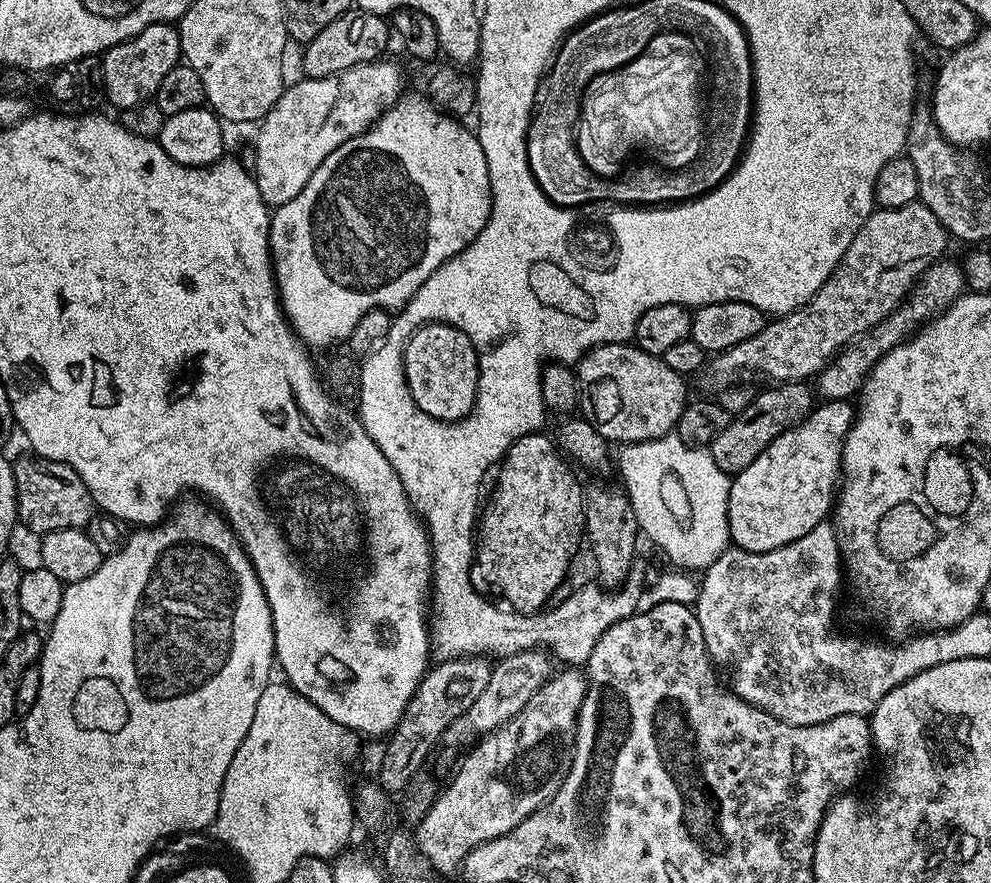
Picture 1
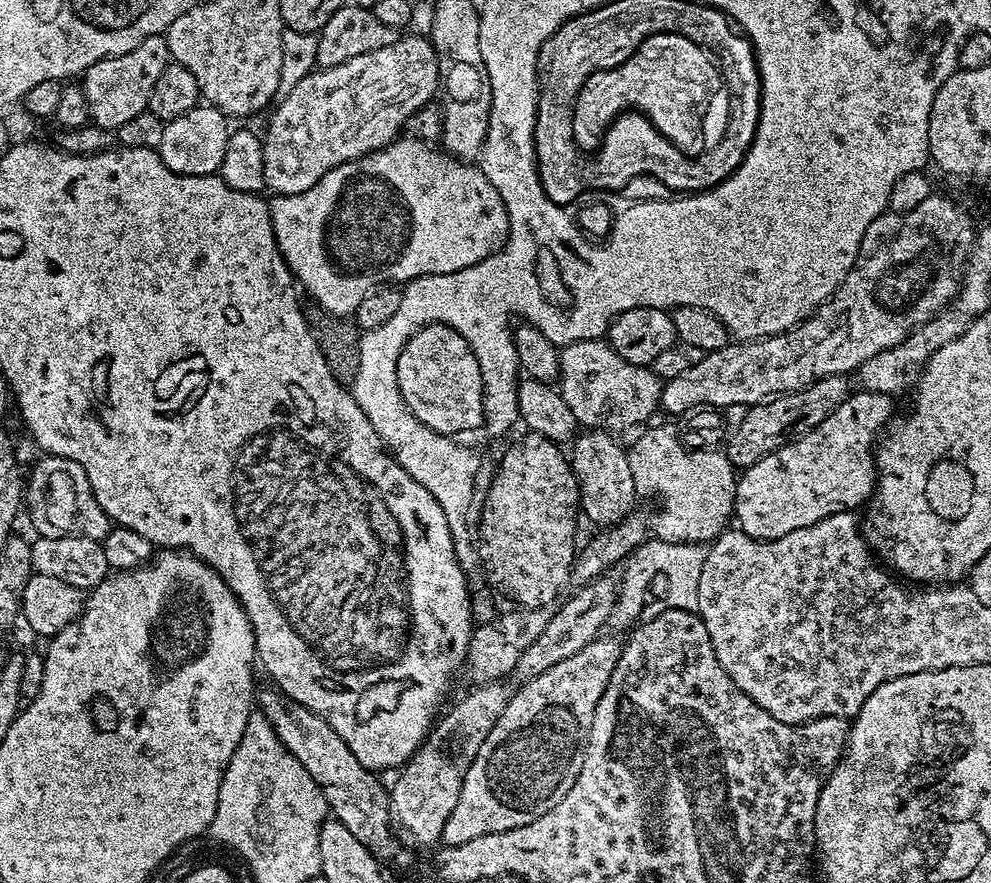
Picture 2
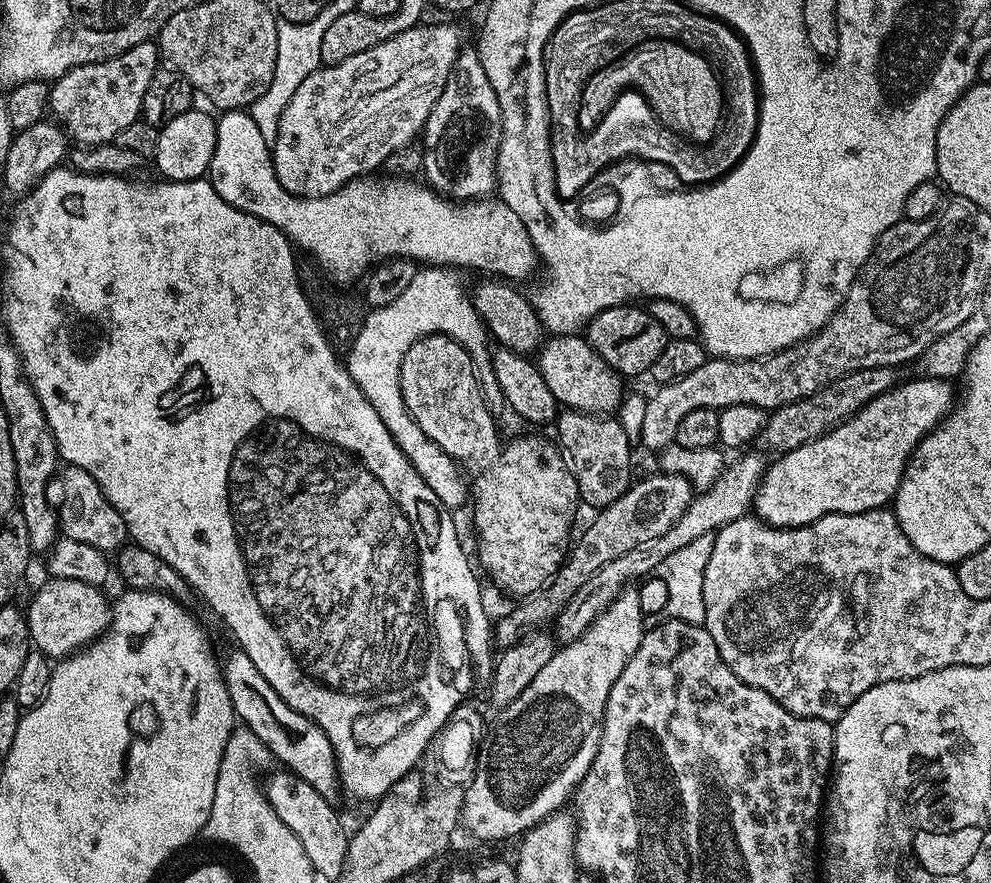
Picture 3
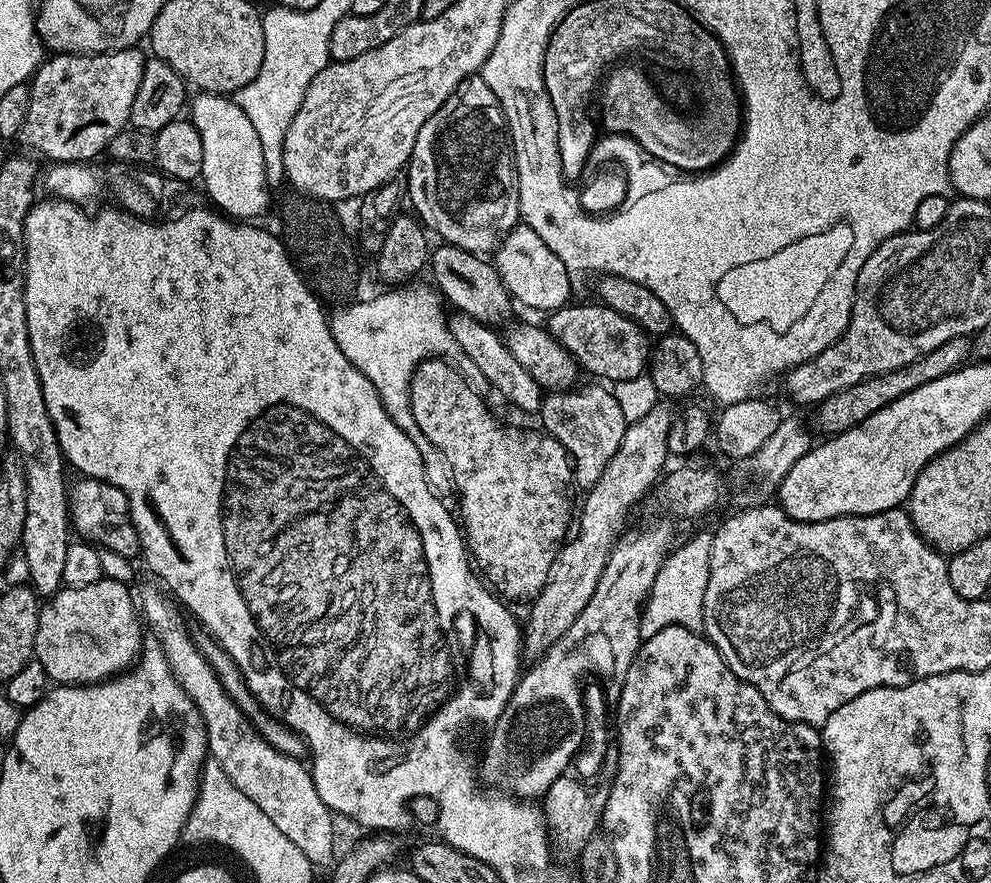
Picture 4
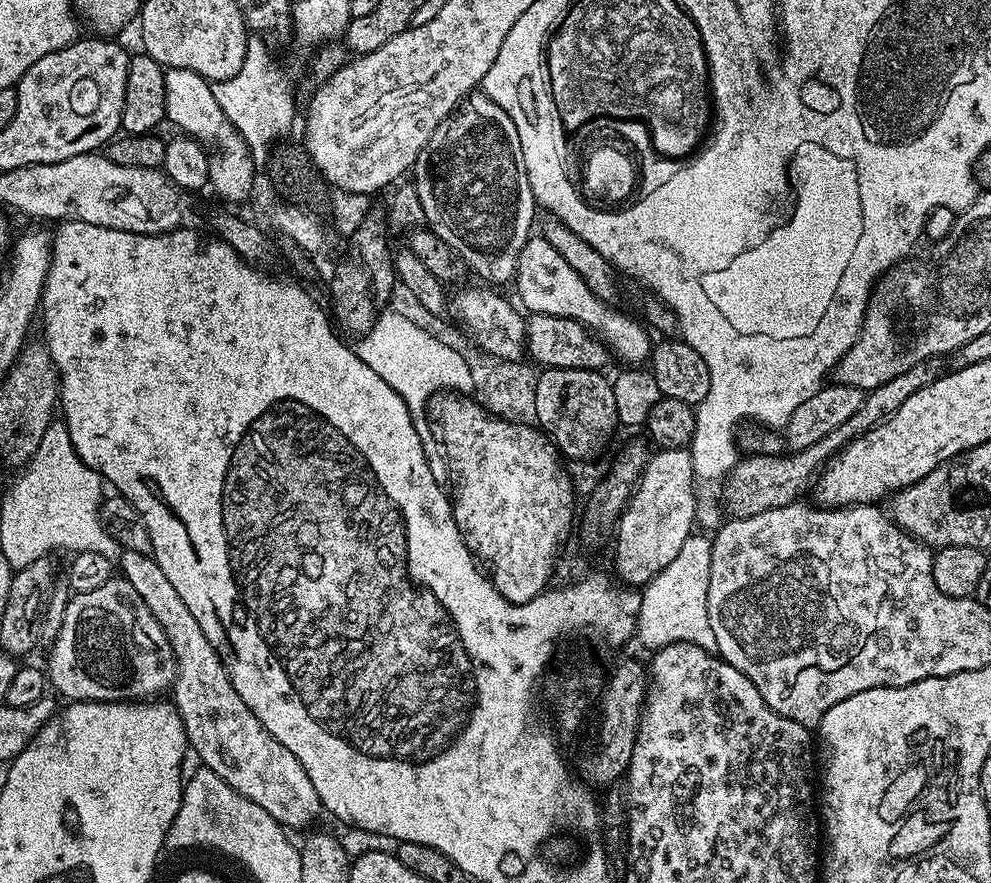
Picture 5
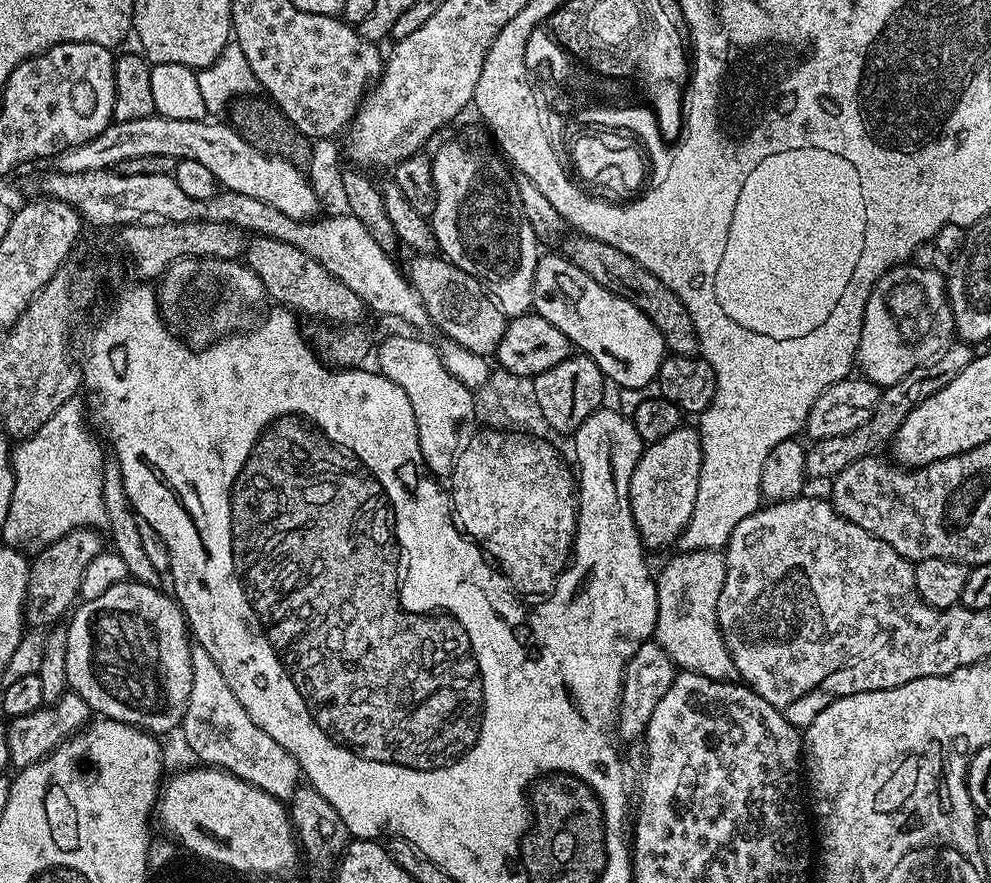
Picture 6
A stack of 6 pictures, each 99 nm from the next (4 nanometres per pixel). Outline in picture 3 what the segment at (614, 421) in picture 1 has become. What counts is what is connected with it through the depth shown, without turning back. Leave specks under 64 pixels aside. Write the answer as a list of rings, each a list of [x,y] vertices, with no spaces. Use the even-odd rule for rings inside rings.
[[[549,335],[538,349],[538,367],[550,394],[554,394],[557,405],[574,412],[589,412],[591,416],[606,416],[615,413],[624,396],[624,384],[620,373],[605,362],[592,349],[583,335]]]

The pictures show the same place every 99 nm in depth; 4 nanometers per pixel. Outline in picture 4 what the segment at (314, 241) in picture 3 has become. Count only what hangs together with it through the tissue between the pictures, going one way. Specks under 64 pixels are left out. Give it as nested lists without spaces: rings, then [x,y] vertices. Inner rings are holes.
[[[200,92],[190,100],[190,121],[202,138],[202,164],[200,176],[213,205],[221,213],[245,212],[245,217],[256,218],[268,208],[270,189],[264,173],[262,141],[254,130],[250,118],[236,104],[231,95],[219,92]],[[523,222],[517,224],[500,243],[494,253],[494,263],[496,273],[502,278],[505,288],[512,293],[512,299],[517,305],[525,304],[528,308],[537,308],[543,314],[551,314],[573,299],[573,277],[562,258],[558,258],[558,254],[546,246],[541,233]]]

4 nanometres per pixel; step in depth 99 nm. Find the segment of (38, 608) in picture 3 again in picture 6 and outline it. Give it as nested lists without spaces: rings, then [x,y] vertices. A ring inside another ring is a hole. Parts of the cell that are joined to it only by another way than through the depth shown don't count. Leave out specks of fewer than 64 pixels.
[[[123,580],[118,586],[110,586],[110,590],[101,597],[83,601],[71,613],[66,629],[69,689],[77,692],[88,703],[89,709],[103,719],[117,720],[153,734],[172,732],[175,728],[177,731],[181,727],[184,711],[190,702],[190,688],[194,686],[194,644],[190,639],[188,622],[175,599],[167,591],[160,590],[139,580]]]

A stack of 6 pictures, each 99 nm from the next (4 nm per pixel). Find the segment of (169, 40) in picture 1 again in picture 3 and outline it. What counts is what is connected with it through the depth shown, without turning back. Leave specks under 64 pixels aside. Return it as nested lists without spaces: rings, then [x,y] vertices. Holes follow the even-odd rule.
[[[143,40],[138,46],[112,56],[108,60],[78,66],[65,76],[58,77],[51,85],[48,94],[48,107],[51,115],[59,121],[64,131],[77,145],[111,144],[119,132],[126,130],[126,126],[130,126],[130,122],[141,119],[140,107],[142,98],[146,98],[146,86],[150,86],[150,78],[154,78],[161,64],[159,47],[152,40]]]

